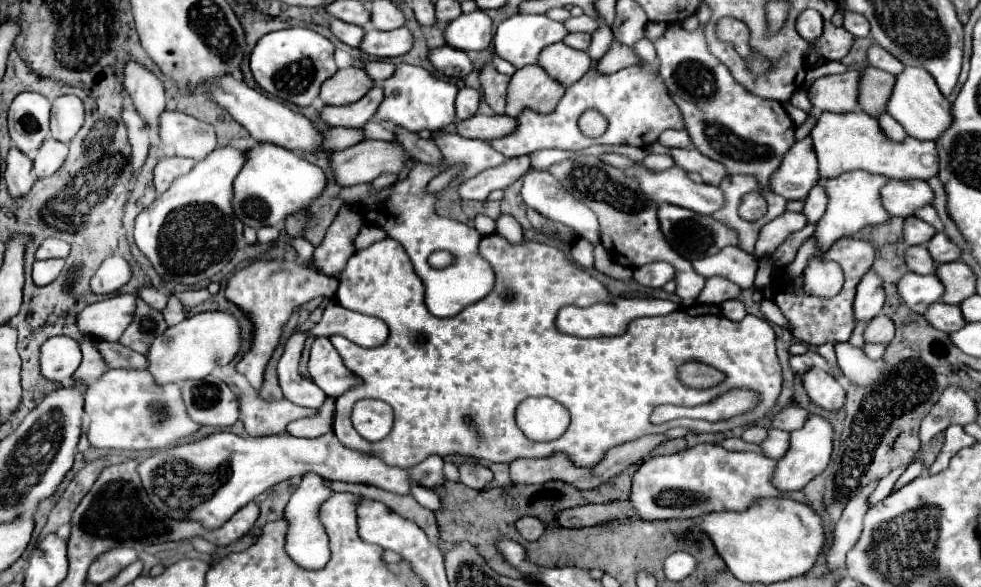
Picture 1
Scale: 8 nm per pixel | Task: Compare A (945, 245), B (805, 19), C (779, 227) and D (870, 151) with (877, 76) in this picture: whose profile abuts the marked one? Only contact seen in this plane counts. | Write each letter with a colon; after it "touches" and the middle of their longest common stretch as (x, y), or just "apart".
A: apart
B: apart
C: apart
D: touches (867, 114)

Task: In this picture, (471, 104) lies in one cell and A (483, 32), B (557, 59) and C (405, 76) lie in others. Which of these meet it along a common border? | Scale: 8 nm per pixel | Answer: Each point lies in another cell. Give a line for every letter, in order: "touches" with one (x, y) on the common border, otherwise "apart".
A: apart
B: apart
C: touches (454, 102)

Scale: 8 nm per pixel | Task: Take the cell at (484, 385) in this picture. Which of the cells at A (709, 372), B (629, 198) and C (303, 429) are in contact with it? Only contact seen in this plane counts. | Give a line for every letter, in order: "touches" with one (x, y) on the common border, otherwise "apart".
A: touches (705, 364)
B: touches (689, 306)
C: touches (334, 411)

